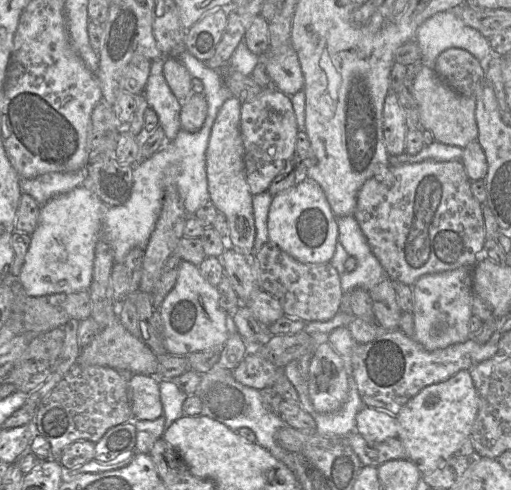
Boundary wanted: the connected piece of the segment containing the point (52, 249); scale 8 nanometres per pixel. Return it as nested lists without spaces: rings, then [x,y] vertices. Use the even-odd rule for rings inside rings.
[[[184,51],[177,59],[186,67],[192,78],[197,78],[203,83],[202,94],[207,102],[207,116],[202,128],[196,133],[189,133],[181,129],[173,141],[167,141],[149,159],[136,163],[133,166],[130,196],[120,206],[107,206],[95,193],[86,189],[83,185],[41,205],[38,225],[31,234],[30,246],[18,277],[18,281],[26,295],[39,297],[89,290],[93,277],[95,246],[99,240],[103,240],[110,245],[115,263],[125,263],[128,253],[135,247],[145,249],[159,218],[164,191],[167,186],[176,185],[189,216],[193,216],[198,209],[210,201],[206,172],[206,151],[216,117],[223,104],[233,96],[224,81],[223,71],[216,71],[207,67],[205,62],[199,61],[187,51]]]

